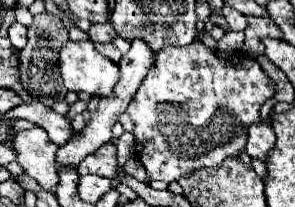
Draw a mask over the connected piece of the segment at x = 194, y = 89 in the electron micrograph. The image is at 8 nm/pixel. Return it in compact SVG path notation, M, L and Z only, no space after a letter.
M200 40L184 48L164 46L156 56L156 68L148 72L126 110L134 122L136 158L146 168L148 180L176 182L200 168L218 168L226 158L240 158L246 148L248 126L260 122L260 106L272 98L274 92L276 84L262 66L244 54L222 58Z

